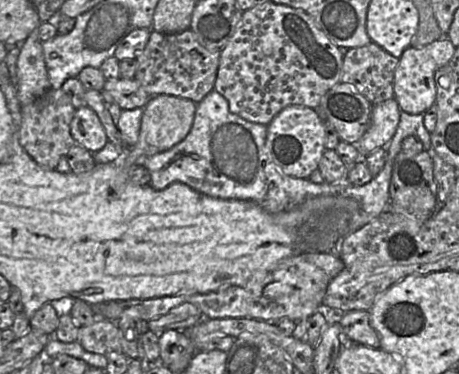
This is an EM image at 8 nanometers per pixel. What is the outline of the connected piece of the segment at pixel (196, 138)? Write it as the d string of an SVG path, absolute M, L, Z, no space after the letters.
M213 89L203 100L196 103L192 128L181 142L168 150L149 156L140 156L136 160L136 164L143 165L149 170L151 175L149 186L155 190L162 190L175 182L180 182L200 194L213 198L254 202L271 214L280 214L299 209L309 198L313 197L333 196L335 198L353 199L358 203L358 210L350 218L349 232L355 232L386 210L391 200L389 187L392 177L392 166L395 157L402 150L403 139L407 136L415 136L422 142L424 150L433 153L431 133L424 126L424 114L412 115L401 111L396 133L386 146L387 160L385 166L370 182L356 186L351 184L347 179L344 179L336 183L324 182L318 184L313 183L309 178L304 179L289 176L275 164L266 147L267 129L267 125L247 121L232 113L227 99Z

